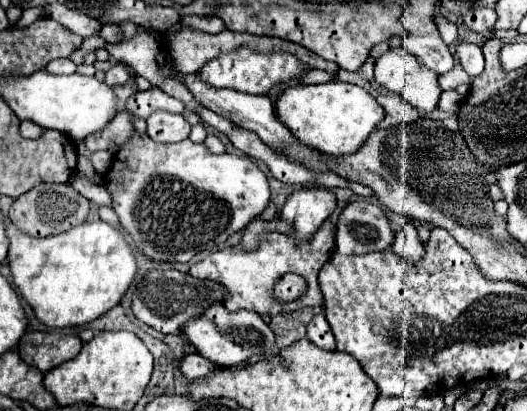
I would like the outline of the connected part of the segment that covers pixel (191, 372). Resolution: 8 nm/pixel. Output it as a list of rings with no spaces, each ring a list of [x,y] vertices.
[[[185,353],[183,359],[179,361],[179,371],[183,373],[183,377],[187,379],[197,379],[197,377],[205,377],[207,373],[211,373],[215,369],[215,365],[211,361],[207,361],[205,357],[201,357],[199,353]]]

